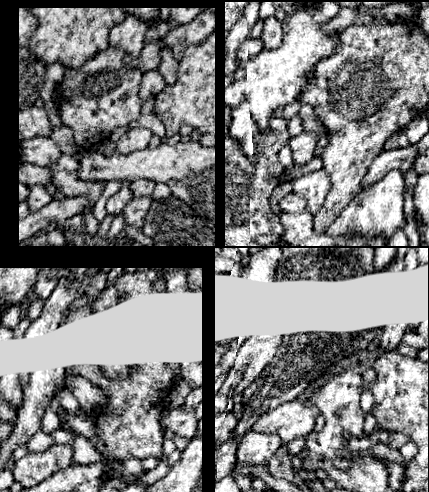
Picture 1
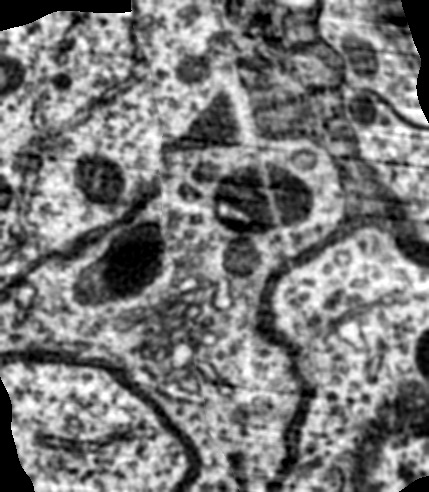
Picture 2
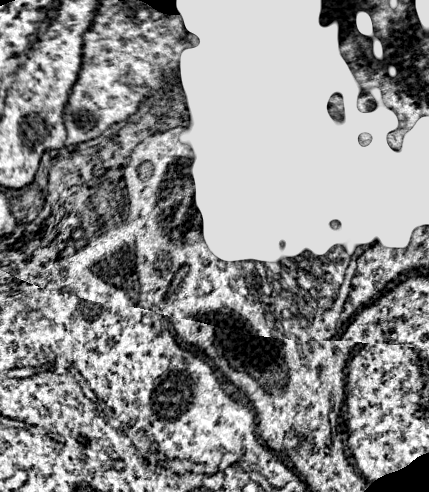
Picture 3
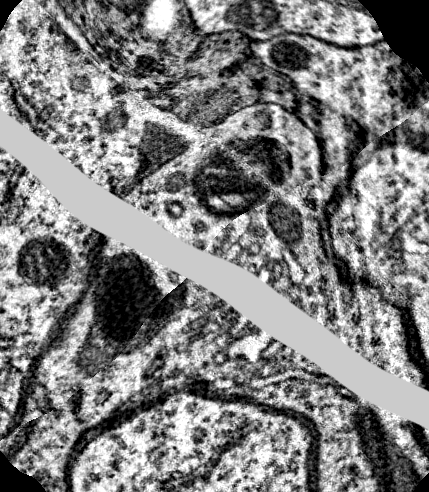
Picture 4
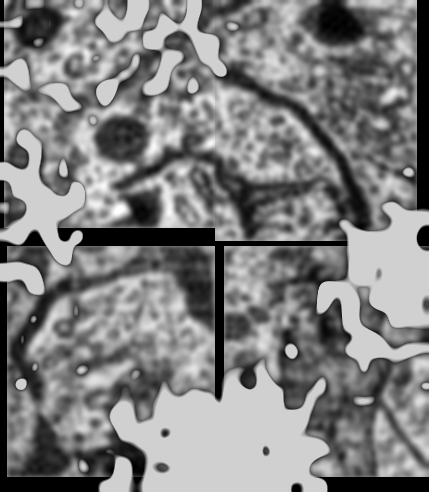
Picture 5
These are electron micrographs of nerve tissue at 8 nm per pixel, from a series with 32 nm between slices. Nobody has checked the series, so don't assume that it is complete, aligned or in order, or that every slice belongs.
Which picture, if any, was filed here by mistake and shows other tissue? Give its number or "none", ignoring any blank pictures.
1

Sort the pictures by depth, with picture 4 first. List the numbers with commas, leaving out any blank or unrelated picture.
4, 2, 3, 5

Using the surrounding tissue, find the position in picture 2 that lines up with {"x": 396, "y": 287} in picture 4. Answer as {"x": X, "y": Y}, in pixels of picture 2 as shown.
{"x": 317, "y": 363}

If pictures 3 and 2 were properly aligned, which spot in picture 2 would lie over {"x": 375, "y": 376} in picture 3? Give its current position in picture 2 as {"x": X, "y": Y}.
{"x": 87, "y": 397}

